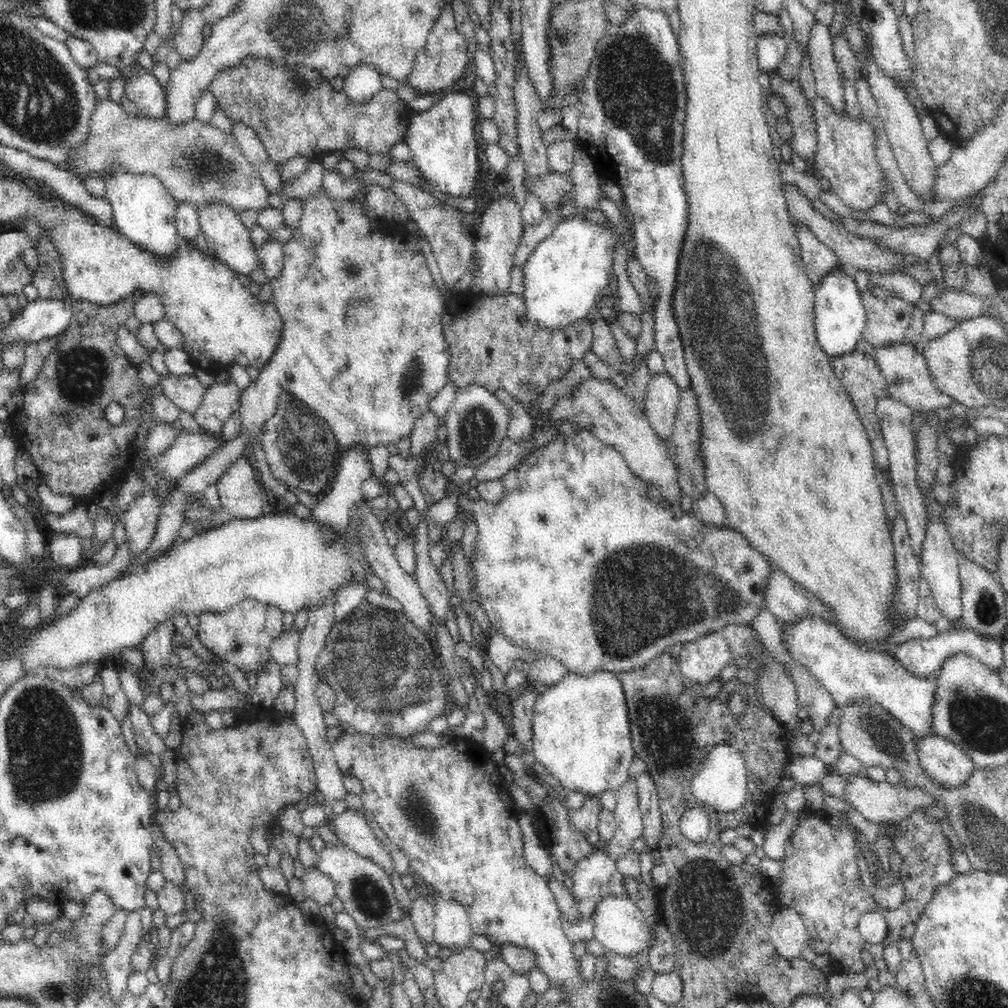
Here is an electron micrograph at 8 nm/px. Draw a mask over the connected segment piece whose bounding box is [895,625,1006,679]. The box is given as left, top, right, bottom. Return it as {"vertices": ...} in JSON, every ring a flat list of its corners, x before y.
{"vertices":[[956,625,956,630,951,633,942,633,930,640,912,639,903,642,895,648,895,658,897,658,910,673,919,678,931,679,934,672,939,670,942,662,956,654,956,652,965,652,976,657,982,664,988,666,992,671,1004,668,1004,651,1002,640,1000,638,987,637,981,635,972,629,964,629]]}

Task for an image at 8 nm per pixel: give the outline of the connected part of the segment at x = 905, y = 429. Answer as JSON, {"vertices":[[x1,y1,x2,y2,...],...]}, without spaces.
{"vertices":[[890,392,885,393,876,402,875,414,879,419,887,447,889,457,888,471,891,473,891,480,895,486,896,500,900,504,906,523,908,523,908,533,910,533,910,539,912,539,911,545,915,555,921,558,921,546,925,538,927,519,926,506,924,506,924,500,920,496,918,485,916,485,915,445,912,433,912,418,915,413,910,406,904,405,902,401,892,397]]}

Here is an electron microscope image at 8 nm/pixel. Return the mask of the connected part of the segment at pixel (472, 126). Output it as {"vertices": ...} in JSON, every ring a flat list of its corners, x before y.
{"vertices":[[448,92,430,110,421,113,415,112,410,117,404,140,411,150,410,160,421,170,423,178,443,194,458,196,458,198,472,198,472,192,478,186,478,178,482,172,480,160,478,160,478,144,480,144,478,142,478,122,481,118,476,115,474,102,468,94,453,92]]}

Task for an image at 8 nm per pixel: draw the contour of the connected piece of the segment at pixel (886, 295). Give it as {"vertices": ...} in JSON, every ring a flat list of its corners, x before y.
{"vertices":[[869,284,861,292,862,302,866,309,866,322,862,339,876,349,893,344,911,344,919,342,924,329,924,312,916,304,904,300,898,292,890,292,879,284]]}

